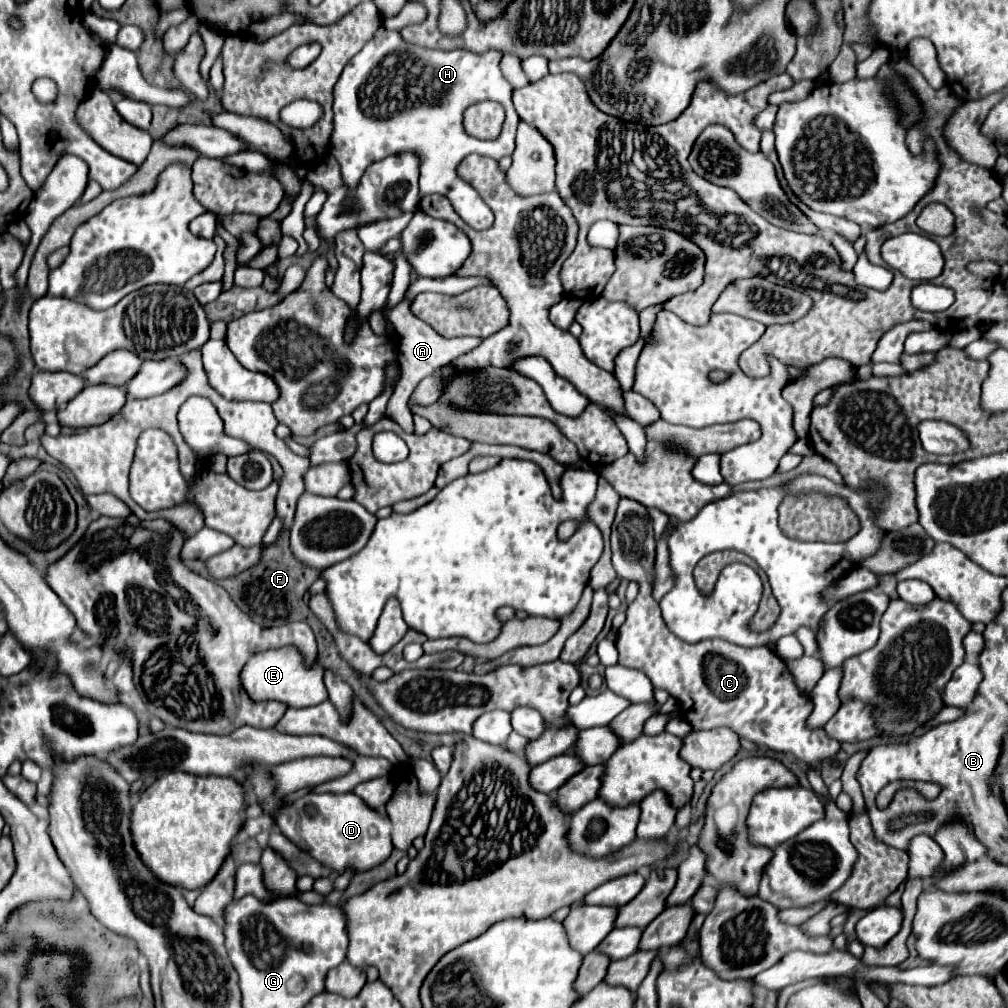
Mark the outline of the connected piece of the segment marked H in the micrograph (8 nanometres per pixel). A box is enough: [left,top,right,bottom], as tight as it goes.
[330,30,520,230]

